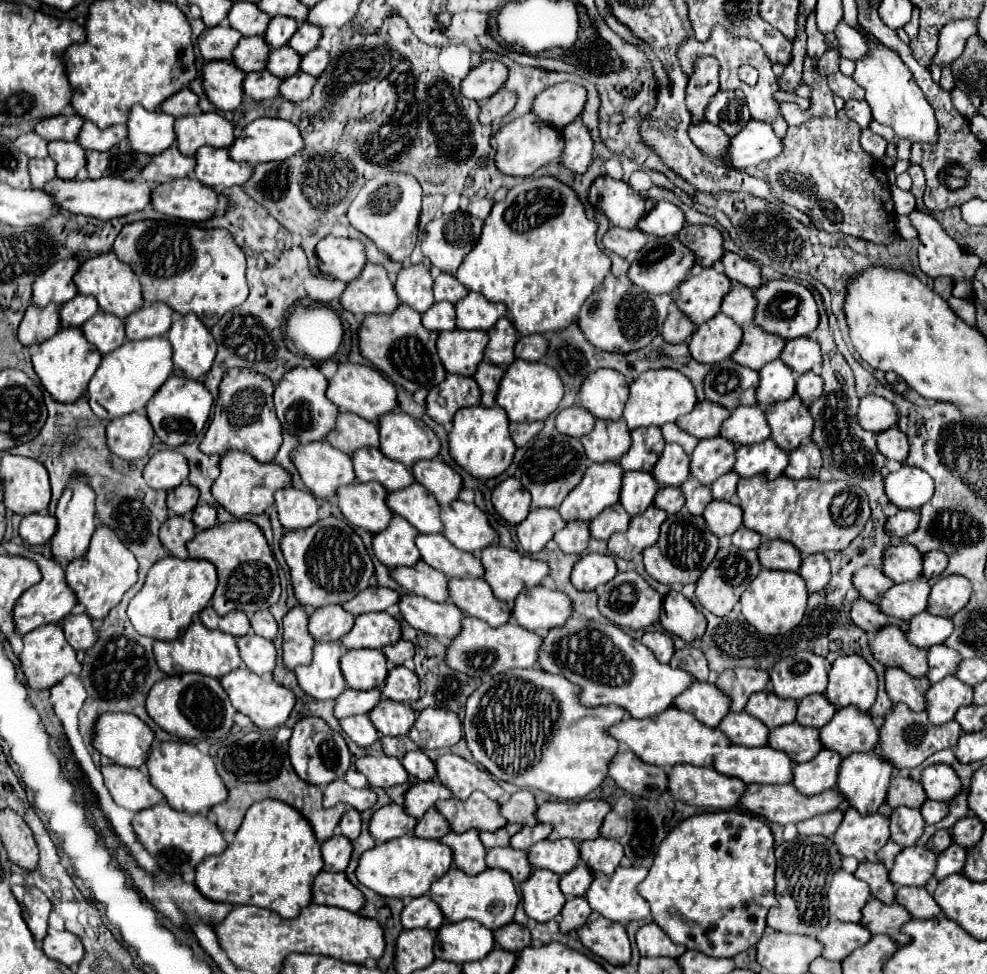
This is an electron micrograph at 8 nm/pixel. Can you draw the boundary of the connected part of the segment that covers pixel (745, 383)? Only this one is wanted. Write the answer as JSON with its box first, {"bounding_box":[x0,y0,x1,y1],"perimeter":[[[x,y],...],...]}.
{"bounding_box":[704,359,758,411],"perimeter":[[[724,359],[710,367],[704,379],[704,395],[708,401],[732,411],[738,405],[756,405],[756,383],[758,371]]]}

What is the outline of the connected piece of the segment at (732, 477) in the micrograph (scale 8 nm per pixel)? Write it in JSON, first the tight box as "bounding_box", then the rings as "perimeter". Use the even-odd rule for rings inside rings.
{"bounding_box":[710,471,740,501],"perimeter":[[[730,471],[730,473],[726,473],[724,477],[716,479],[716,481],[710,485],[712,497],[714,497],[714,499],[724,499],[724,501],[734,501],[738,479],[740,479],[740,477],[738,477],[734,471]]]}

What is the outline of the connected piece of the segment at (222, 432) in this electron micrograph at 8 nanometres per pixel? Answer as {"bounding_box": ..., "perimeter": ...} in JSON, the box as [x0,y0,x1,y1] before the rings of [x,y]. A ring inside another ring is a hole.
{"bounding_box":[200,369,282,463],"perimeter":[[[248,369],[228,371],[222,377],[214,419],[200,443],[200,451],[206,455],[222,455],[224,451],[238,449],[250,453],[260,463],[270,463],[282,445],[282,427],[274,413],[272,391],[272,381],[260,373],[252,373]]]}

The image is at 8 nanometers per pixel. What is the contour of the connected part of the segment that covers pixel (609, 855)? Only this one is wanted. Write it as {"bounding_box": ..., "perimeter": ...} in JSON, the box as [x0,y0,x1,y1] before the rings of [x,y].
{"bounding_box":[580,837,624,875],"perimeter":[[[598,837],[594,841],[582,841],[580,843],[580,859],[594,871],[610,875],[624,857],[624,849],[616,839]]]}

